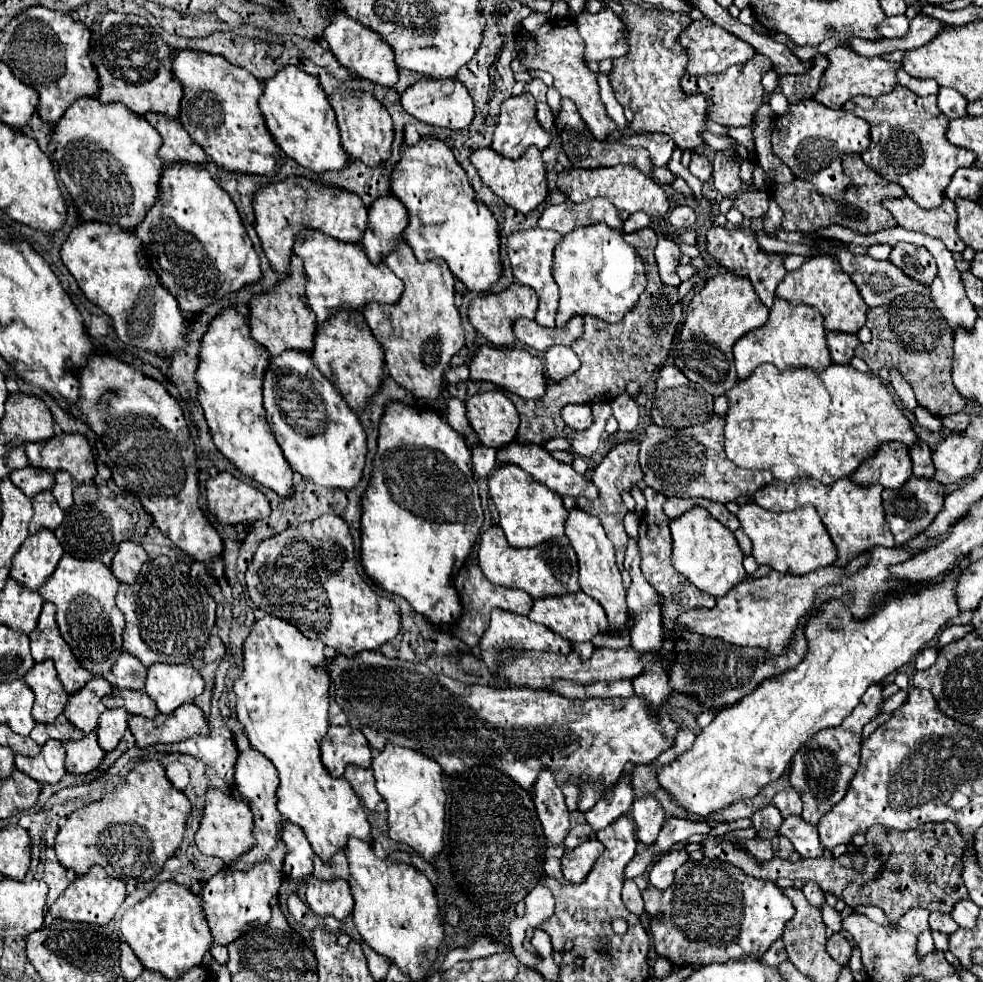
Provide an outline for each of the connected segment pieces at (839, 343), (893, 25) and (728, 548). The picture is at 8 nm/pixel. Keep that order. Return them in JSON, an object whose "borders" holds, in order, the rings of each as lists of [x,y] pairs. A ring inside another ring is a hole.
{"borders":[[[[827,332],[829,340],[829,350],[831,350],[831,360],[835,364],[849,364],[853,358],[855,346],[861,344],[857,334],[843,334],[843,332]]],[[[893,16],[893,18],[885,18],[877,26],[877,34],[881,34],[883,38],[899,38],[907,32],[907,28],[909,28],[909,20],[905,16]]],[[[693,506],[679,518],[673,518],[669,526],[673,538],[673,566],[699,590],[719,598],[745,578],[743,554],[733,532],[715,520],[703,506]]]]}

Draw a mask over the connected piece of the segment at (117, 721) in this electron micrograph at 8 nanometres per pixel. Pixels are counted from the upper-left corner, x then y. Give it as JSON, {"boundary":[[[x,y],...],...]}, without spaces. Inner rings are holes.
{"boundary":[[[109,708],[99,716],[99,724],[97,724],[97,738],[99,738],[99,746],[109,752],[113,750],[119,740],[123,738],[123,732],[127,730],[127,712],[119,710],[119,708]]]}

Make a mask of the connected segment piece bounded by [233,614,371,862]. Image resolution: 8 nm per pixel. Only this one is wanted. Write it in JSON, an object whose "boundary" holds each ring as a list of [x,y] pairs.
{"boundary":[[[267,614],[253,624],[243,644],[243,674],[233,682],[233,692],[237,696],[237,718],[243,724],[251,746],[263,756],[267,756],[279,772],[281,784],[277,788],[277,810],[283,818],[301,826],[315,854],[321,860],[329,862],[339,848],[345,848],[349,836],[371,842],[371,828],[367,822],[367,814],[359,802],[359,796],[353,792],[349,782],[345,778],[333,778],[321,762],[319,746],[329,728],[327,710],[331,686],[327,656],[323,650],[323,642],[309,640],[295,626],[287,624],[285,620],[271,618],[271,614]]]}

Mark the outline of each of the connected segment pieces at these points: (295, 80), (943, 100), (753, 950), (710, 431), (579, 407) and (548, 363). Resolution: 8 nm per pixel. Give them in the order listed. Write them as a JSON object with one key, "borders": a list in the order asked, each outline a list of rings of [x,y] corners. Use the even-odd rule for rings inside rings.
{"borders":[[[[297,66],[279,68],[279,72],[265,82],[259,108],[265,116],[267,130],[279,148],[301,166],[313,172],[323,172],[341,170],[347,164],[347,154],[339,142],[335,112],[331,110],[331,104],[315,76],[305,74]]],[[[941,88],[939,94],[937,94],[937,98],[939,98],[939,108],[943,110],[943,114],[947,118],[959,118],[959,116],[967,114],[967,110],[965,110],[967,98],[963,94],[959,94],[957,90],[953,90],[953,88]]],[[[687,860],[677,870],[675,882],[669,888],[657,890],[655,886],[647,886],[641,896],[649,914],[663,912],[663,920],[649,922],[649,932],[655,952],[675,966],[689,966],[695,962],[713,964],[727,960],[761,958],[769,950],[769,946],[783,934],[785,922],[793,918],[793,904],[775,882],[753,878],[733,864],[721,864],[713,860]]],[[[713,416],[707,424],[697,426],[703,430],[695,436],[695,428],[663,428],[649,424],[645,438],[641,440],[639,464],[645,474],[645,484],[677,498],[707,498],[713,502],[733,502],[737,496],[753,496],[755,490],[773,482],[773,474],[767,470],[745,470],[735,466],[723,450],[723,416]]],[[[567,404],[561,410],[561,418],[573,430],[587,430],[593,424],[593,414],[589,404]]],[[[553,346],[545,352],[545,370],[551,380],[563,380],[579,368],[579,358],[571,346]]]]}

